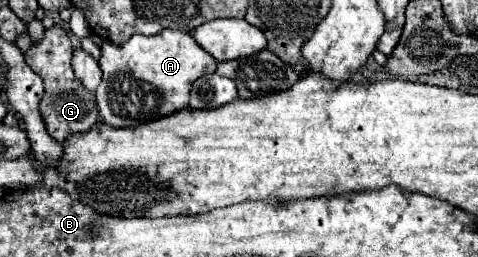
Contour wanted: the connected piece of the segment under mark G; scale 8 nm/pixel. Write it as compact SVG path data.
M54 24L52 28L48 28L44 32L44 38L38 44L32 44L28 48L26 56L26 64L42 78L44 82L44 96L40 100L40 116L46 124L48 134L56 140L62 142L68 134L76 134L76 132L86 132L88 128L92 128L98 122L98 108L96 102L92 98L92 94L80 84L80 80L76 78L70 60L72 60L72 44L68 38L68 32L60 26Z

